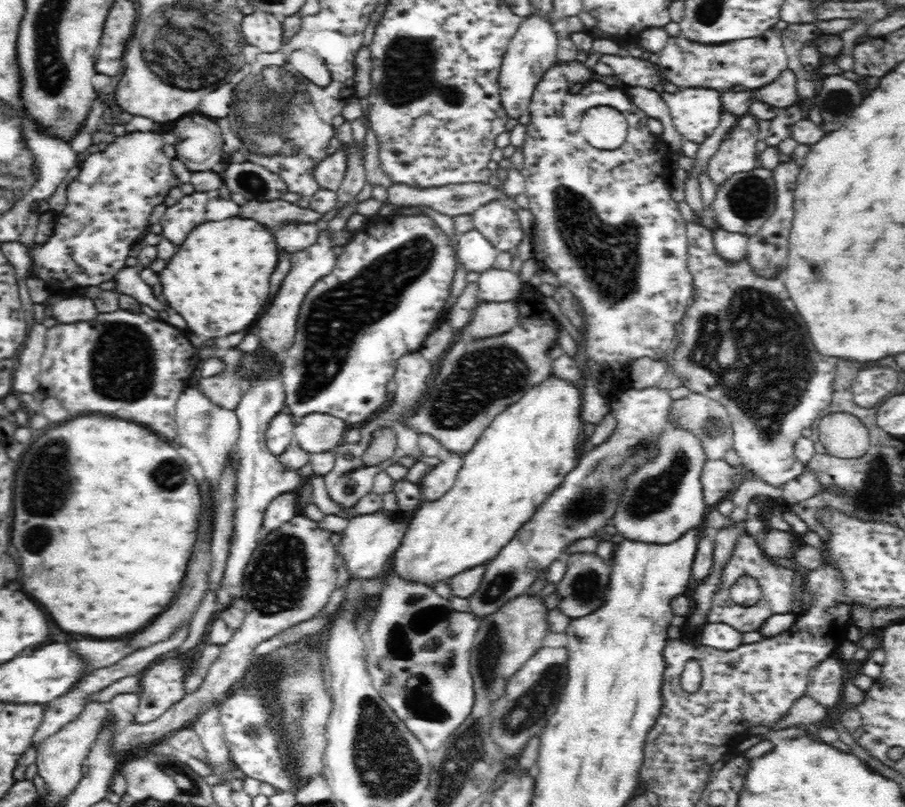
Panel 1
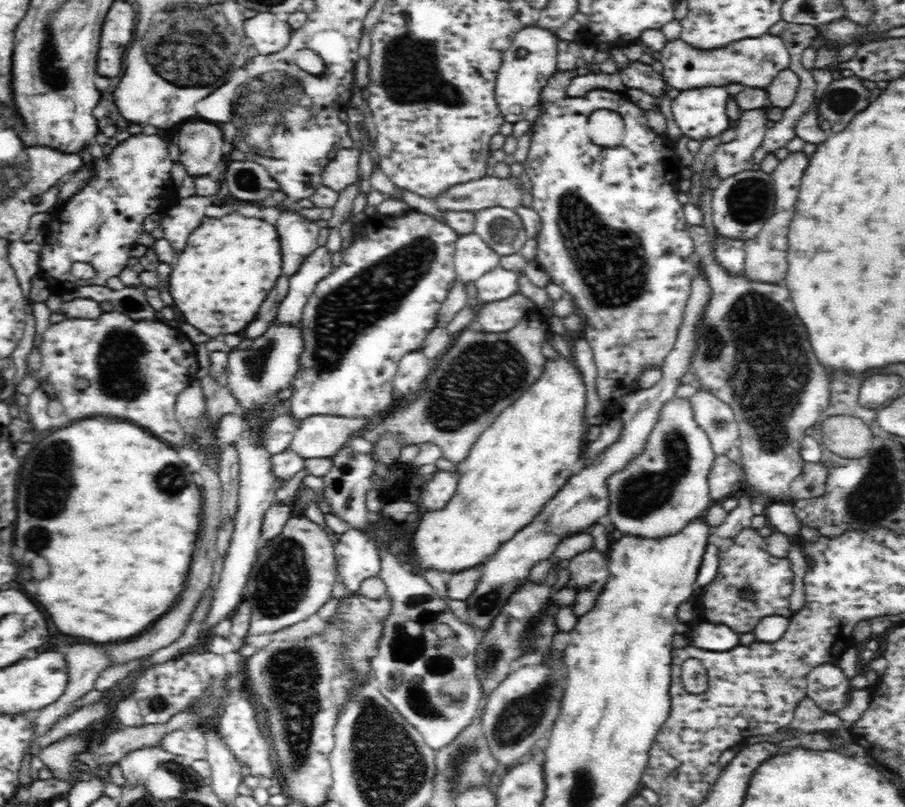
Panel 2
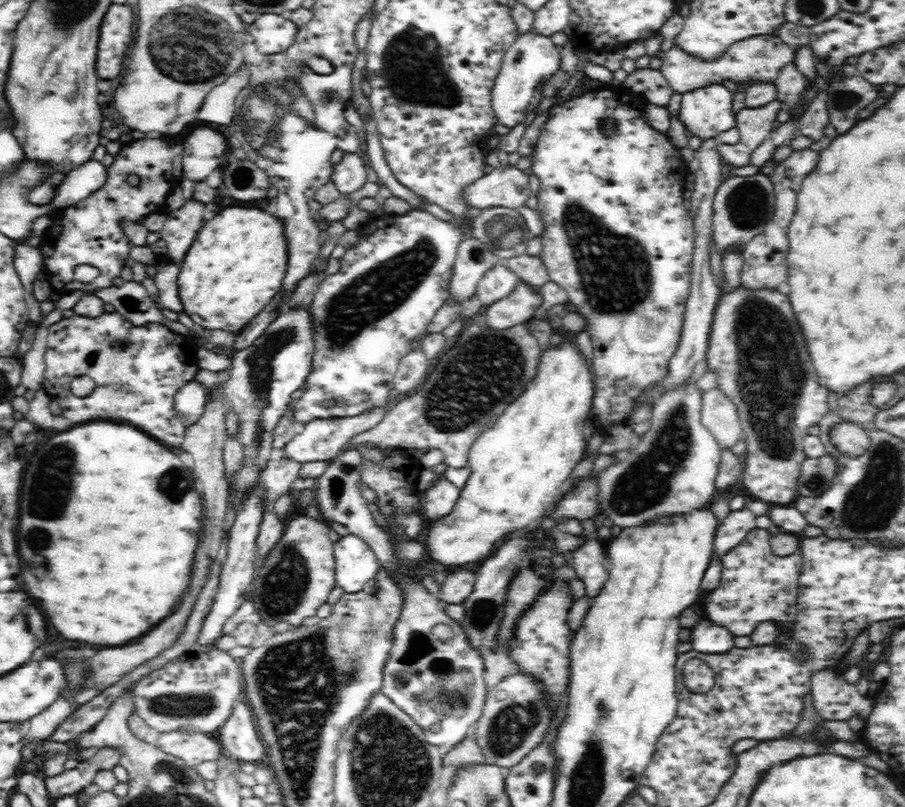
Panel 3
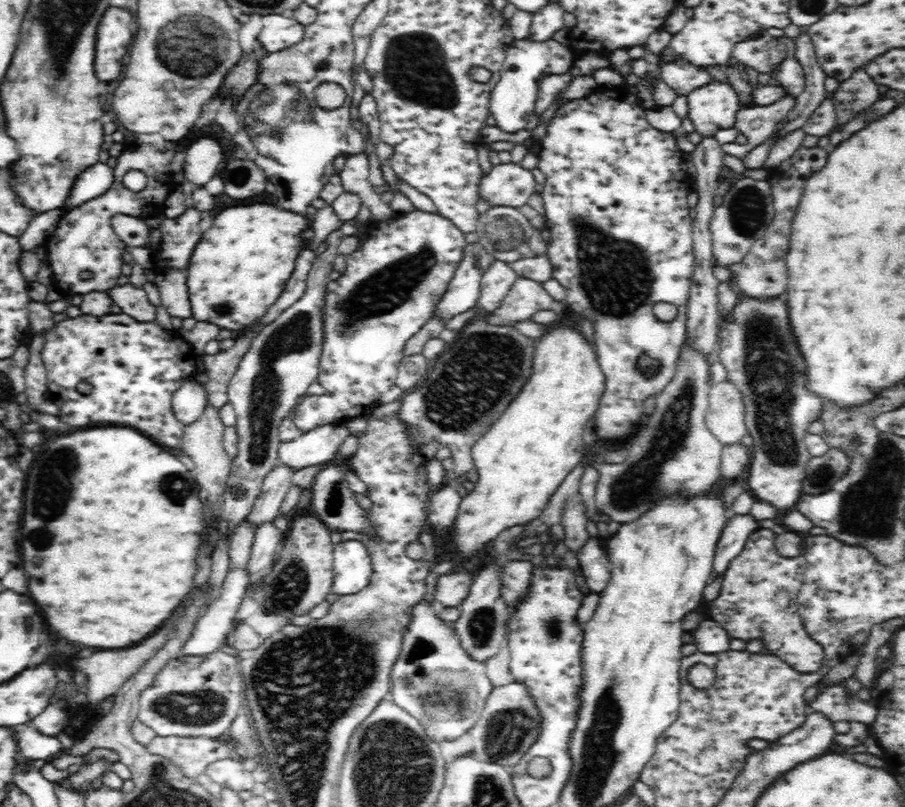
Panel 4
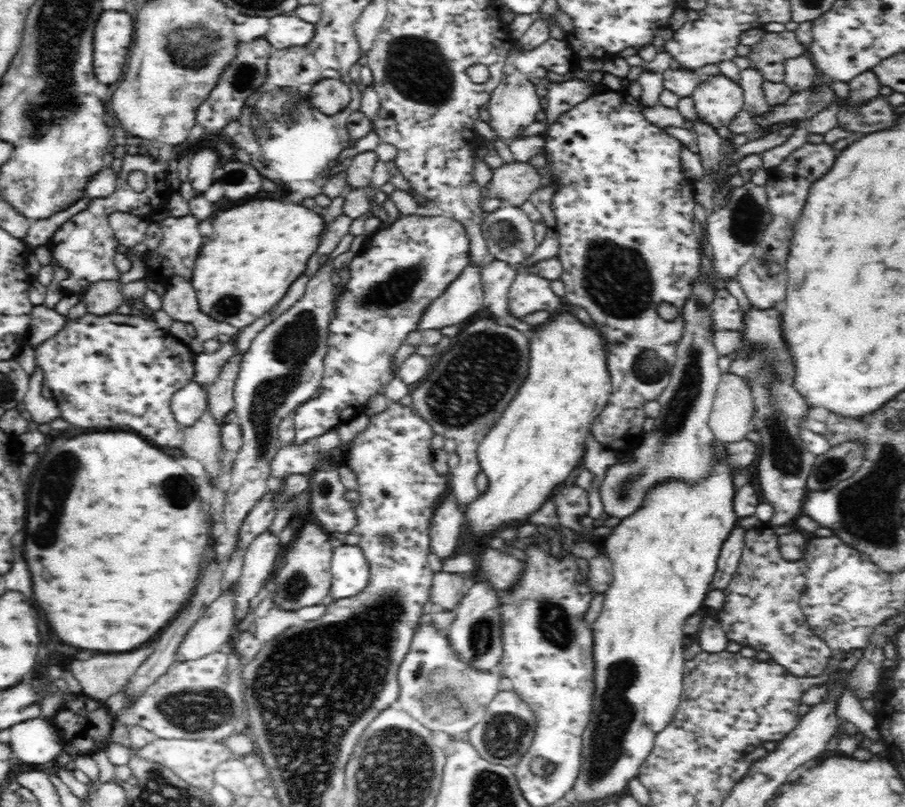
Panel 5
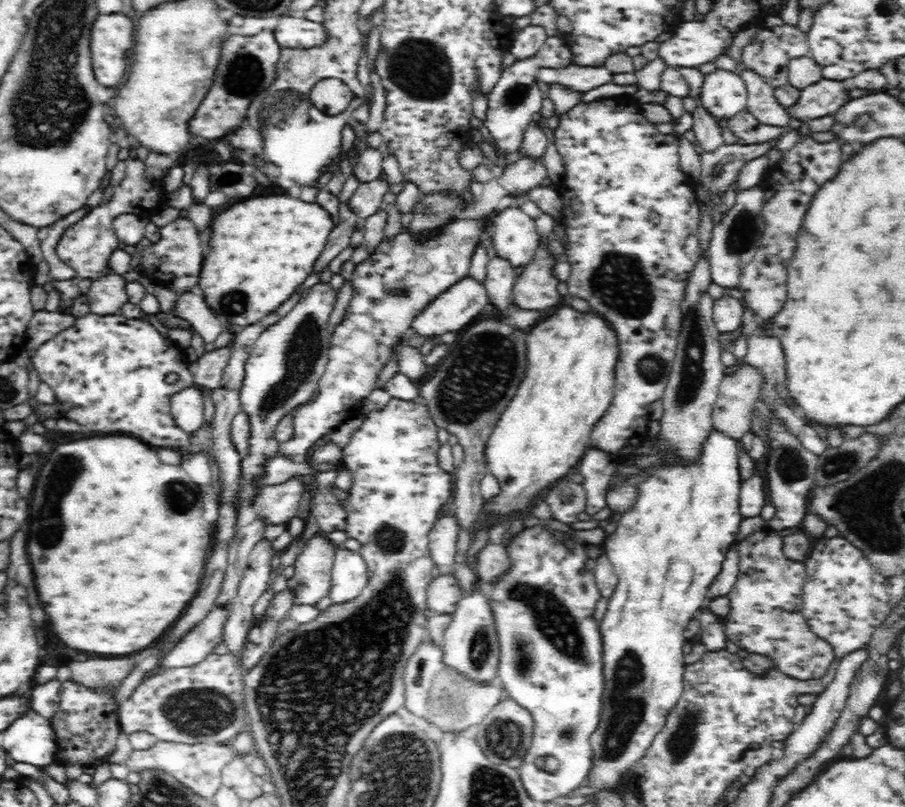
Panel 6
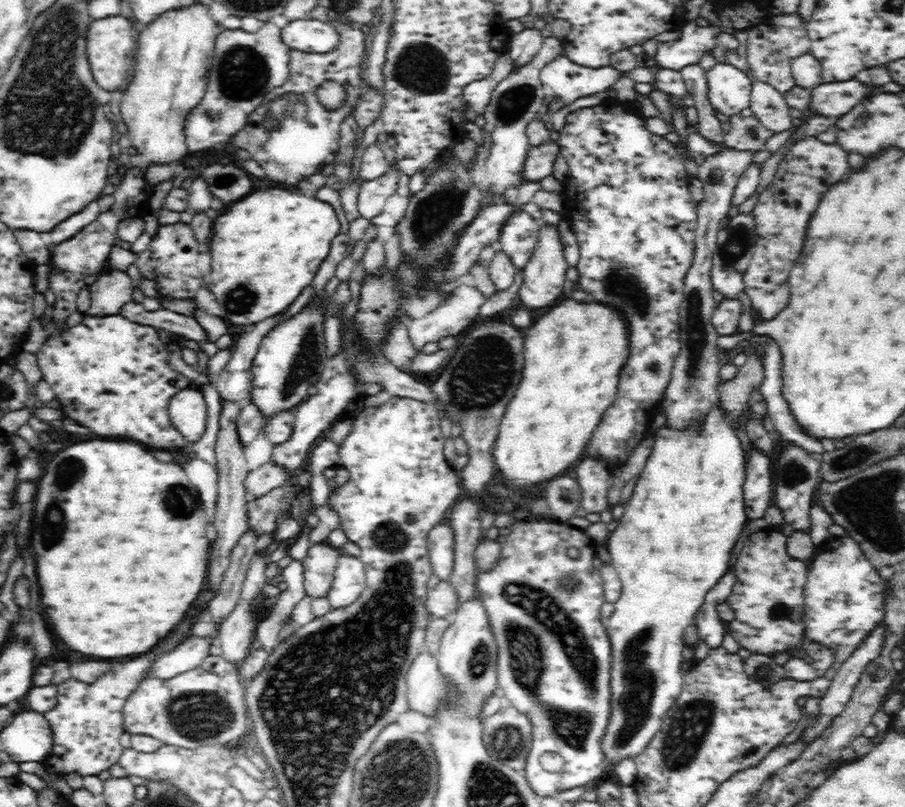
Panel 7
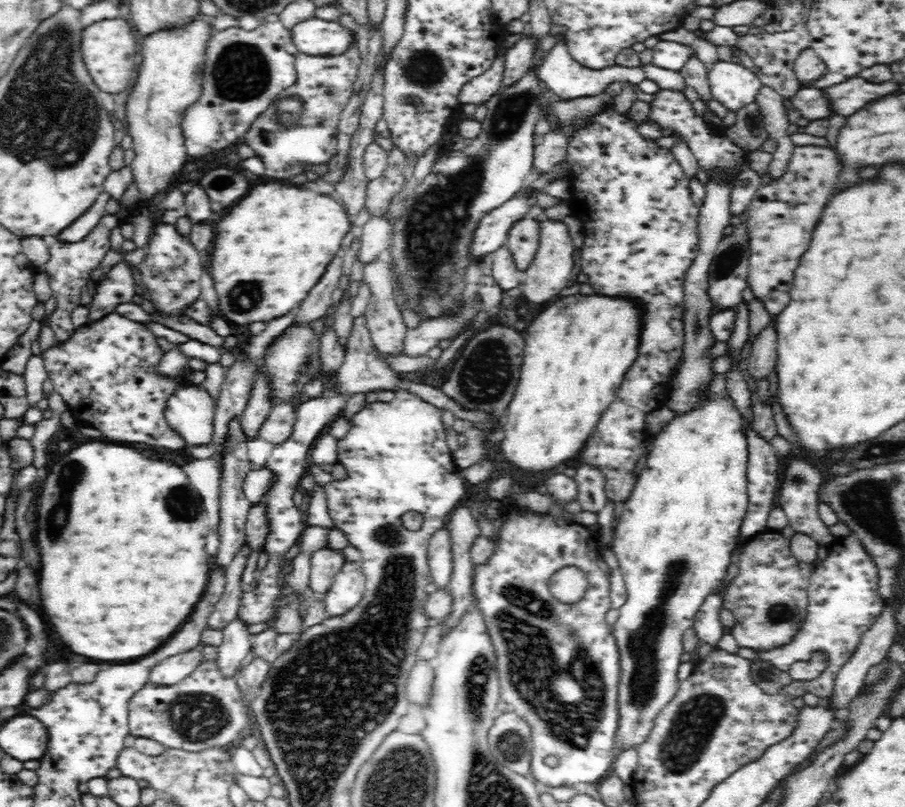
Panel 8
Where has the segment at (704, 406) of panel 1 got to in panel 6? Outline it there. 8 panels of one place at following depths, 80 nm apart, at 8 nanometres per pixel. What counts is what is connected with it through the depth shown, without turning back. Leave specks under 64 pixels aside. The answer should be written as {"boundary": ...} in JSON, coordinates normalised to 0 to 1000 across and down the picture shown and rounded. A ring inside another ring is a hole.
{"boundary":[[[820,451],[815,461],[801,465],[788,503],[788,528],[818,545],[831,525],[831,508],[840,493],[843,468],[841,458],[829,451]]]}

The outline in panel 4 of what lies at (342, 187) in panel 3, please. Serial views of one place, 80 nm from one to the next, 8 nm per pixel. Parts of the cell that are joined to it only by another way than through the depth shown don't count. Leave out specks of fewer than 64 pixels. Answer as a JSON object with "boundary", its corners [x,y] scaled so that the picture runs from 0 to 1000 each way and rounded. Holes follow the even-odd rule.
{"boundary":[[[402,188],[382,193],[381,204],[376,211],[376,221],[381,237],[394,240],[402,255],[410,263],[410,273],[425,274],[439,268],[430,253],[423,252],[420,242],[413,238],[413,230],[407,222],[409,208],[408,191]]]}

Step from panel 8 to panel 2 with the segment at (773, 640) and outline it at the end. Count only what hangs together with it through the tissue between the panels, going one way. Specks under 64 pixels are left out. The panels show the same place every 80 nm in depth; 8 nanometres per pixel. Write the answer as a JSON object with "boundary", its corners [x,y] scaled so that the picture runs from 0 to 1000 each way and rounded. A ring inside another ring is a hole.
{"boundary":[[[833,654],[823,656],[811,667],[804,682],[794,684],[794,711],[776,735],[779,768],[804,776],[812,786],[833,783],[838,770],[851,762],[875,766],[880,757],[873,753],[873,739],[877,726],[877,706],[871,691],[851,688],[846,677],[846,665]],[[820,736],[828,736],[820,740]],[[833,773],[833,776],[829,776]]]}

